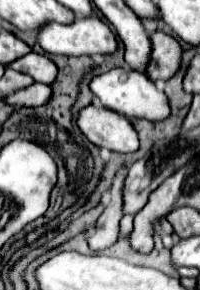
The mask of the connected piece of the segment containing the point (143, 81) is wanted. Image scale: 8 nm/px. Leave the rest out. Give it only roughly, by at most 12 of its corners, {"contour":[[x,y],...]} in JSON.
{"contour":[[113,67],[89,89],[129,119],[167,117],[165,93],[141,71]]}

